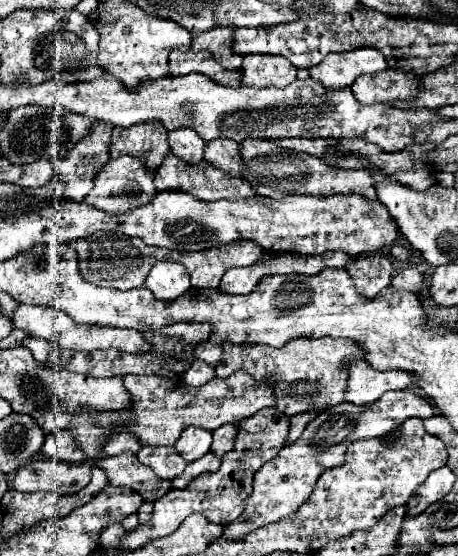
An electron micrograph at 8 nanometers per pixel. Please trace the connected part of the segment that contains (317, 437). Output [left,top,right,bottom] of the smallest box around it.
[223,390,435,540]

